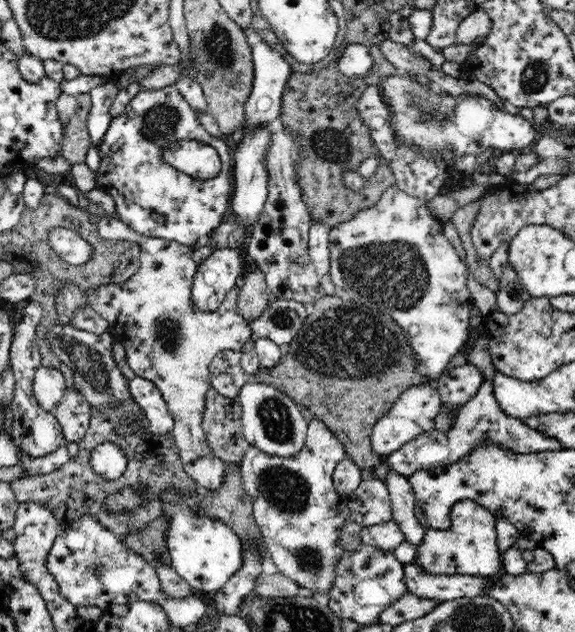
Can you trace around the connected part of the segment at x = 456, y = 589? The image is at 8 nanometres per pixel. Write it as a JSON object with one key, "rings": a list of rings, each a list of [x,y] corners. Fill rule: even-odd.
{"rings":[[[416,562],[403,566],[403,578],[408,592],[440,602],[485,595],[485,589],[504,574],[506,574],[504,565],[502,569],[498,569],[496,575],[489,577],[428,574]]]}

